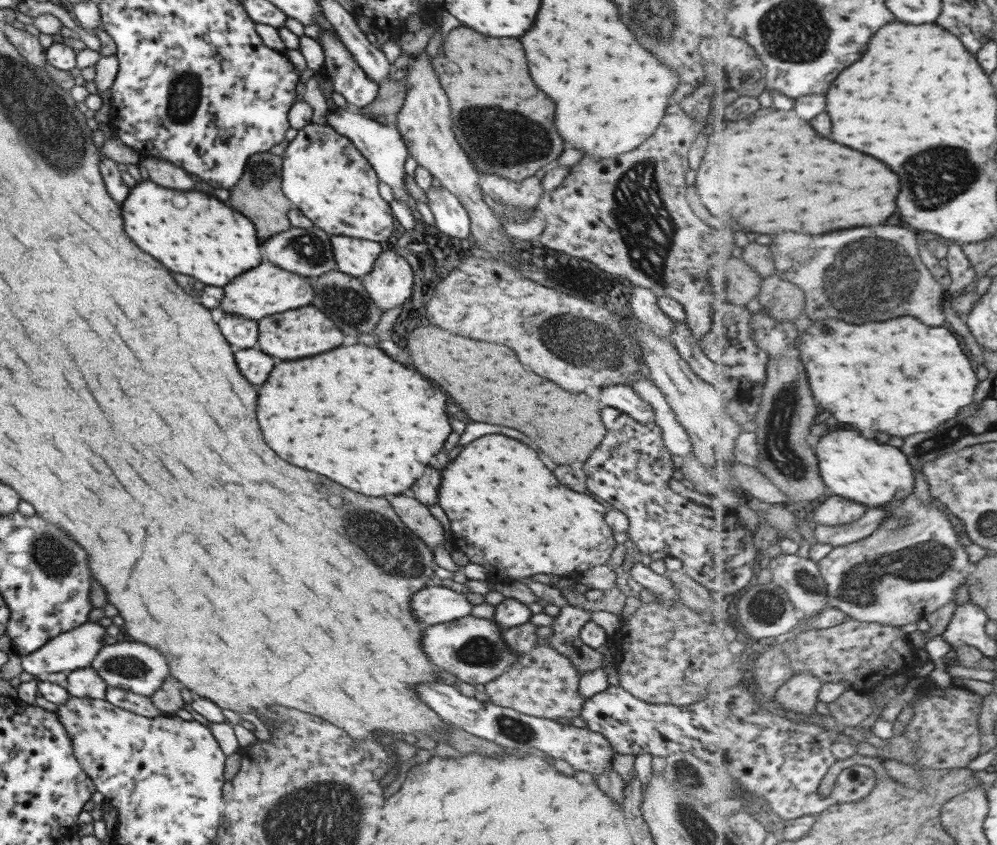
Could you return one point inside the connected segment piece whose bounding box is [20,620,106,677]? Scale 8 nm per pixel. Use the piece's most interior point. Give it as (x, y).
(76, 649)

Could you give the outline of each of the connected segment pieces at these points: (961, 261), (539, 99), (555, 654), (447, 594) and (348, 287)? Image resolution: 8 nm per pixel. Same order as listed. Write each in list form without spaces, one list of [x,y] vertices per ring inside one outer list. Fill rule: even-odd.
[[[952,242],[947,260],[949,262],[948,268],[953,276],[953,281],[948,287],[950,294],[962,293],[964,288],[968,288],[970,284],[976,282],[976,278],[980,278],[972,259],[968,257],[962,244]]]
[[[466,26],[452,30],[442,39],[442,47],[438,56],[431,60],[431,65],[450,98],[452,131],[476,170],[482,174],[498,174],[511,182],[521,182],[534,176],[540,168],[555,163],[565,146],[554,126],[554,102],[532,82],[522,44],[514,38],[484,38]]]
[[[550,645],[534,647],[520,656],[510,669],[494,680],[485,683],[485,692],[490,702],[516,712],[538,718],[569,718],[580,716],[586,697],[578,691],[580,673],[570,658],[562,655]]]
[[[431,584],[412,598],[412,608],[422,624],[432,626],[470,615],[474,605],[465,594]]]
[[[338,270],[326,272],[317,277],[306,277],[306,279],[314,287],[314,298],[310,304],[324,310],[324,314],[328,314],[328,318],[332,318],[332,322],[336,322],[336,326],[344,330],[344,334],[358,336],[358,334],[368,334],[376,328],[382,315],[382,309],[374,303],[361,279]]]

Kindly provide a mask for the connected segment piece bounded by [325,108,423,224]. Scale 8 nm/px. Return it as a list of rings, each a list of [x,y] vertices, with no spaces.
[[[346,108],[341,109],[339,112],[332,112],[326,118],[326,124],[330,125],[338,134],[344,135],[352,141],[352,144],[362,153],[362,156],[368,160],[375,170],[379,182],[384,182],[394,192],[394,198],[396,200],[404,200],[410,210],[412,210],[412,216],[414,216],[415,222],[422,224],[422,214],[418,211],[416,200],[406,191],[405,177],[407,176],[404,171],[404,163],[408,158],[408,147],[404,143],[400,129],[394,122],[394,117],[388,119],[388,123],[382,124],[382,122],[375,121],[373,118],[364,117],[356,109]]]

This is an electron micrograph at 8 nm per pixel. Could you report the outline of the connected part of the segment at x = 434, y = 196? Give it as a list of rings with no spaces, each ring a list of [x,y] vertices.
[[[430,186],[425,191],[426,202],[435,217],[435,226],[454,238],[468,238],[471,234],[470,217],[460,201],[450,190]]]

